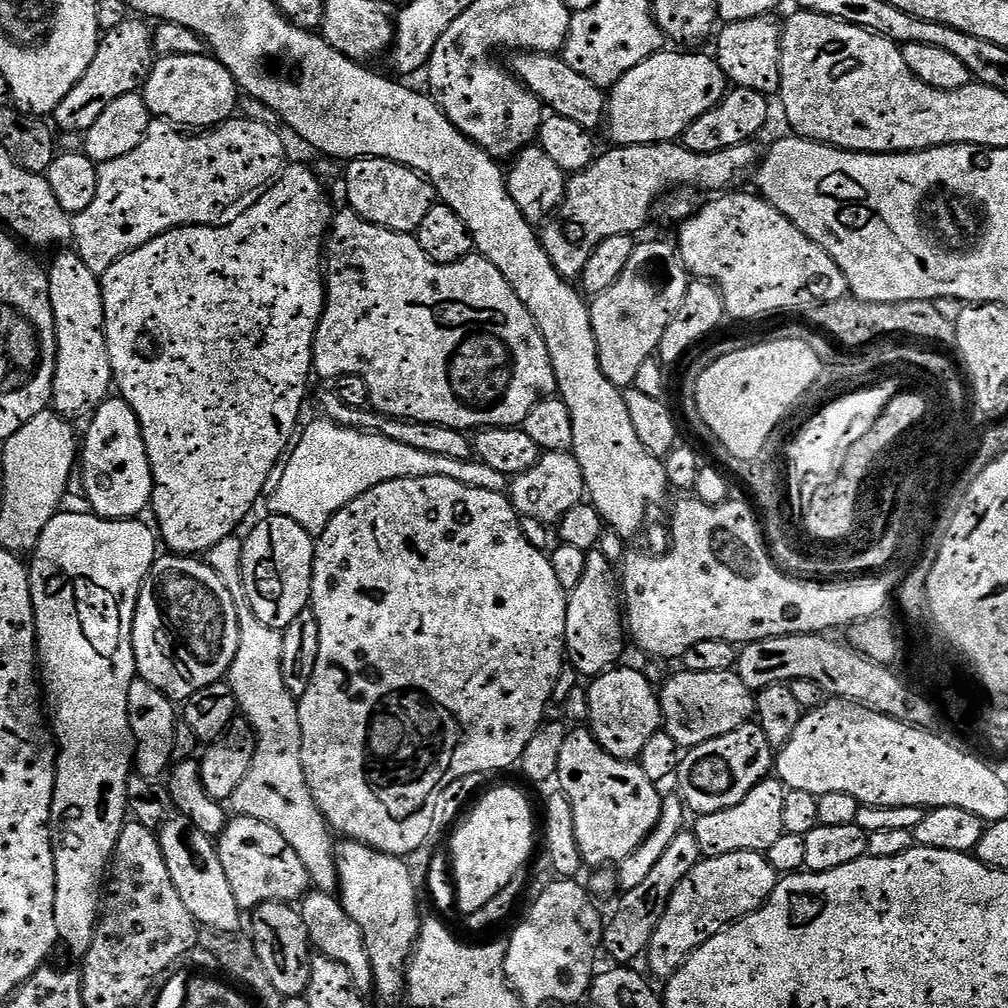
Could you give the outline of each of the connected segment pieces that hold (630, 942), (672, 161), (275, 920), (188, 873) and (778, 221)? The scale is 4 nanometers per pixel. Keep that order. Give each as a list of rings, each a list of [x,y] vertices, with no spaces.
[[[695,831],[680,832],[678,838],[670,842],[666,854],[662,854],[662,858],[650,869],[650,875],[640,885],[634,886],[634,890],[624,892],[619,897],[621,900],[616,913],[613,914],[612,920],[610,916],[605,923],[602,945],[603,951],[608,951],[616,959],[613,961],[628,966],[636,962],[632,960],[638,959],[639,956],[641,959],[647,953],[654,930],[658,930],[658,922],[662,922],[662,914],[666,914],[666,906],[674,890],[678,890],[678,882],[682,882],[682,878],[686,878],[686,874],[690,874],[690,870],[694,870],[694,866],[698,866],[701,859]]]
[[[661,142],[658,144],[625,144],[623,146],[609,147],[609,152],[597,155],[592,165],[575,173],[567,181],[564,189],[564,201],[556,209],[554,215],[543,225],[539,233],[540,243],[544,245],[550,262],[562,274],[566,280],[575,281],[582,274],[590,254],[606,238],[615,236],[632,236],[639,228],[648,224],[652,216],[652,207],[659,202],[660,196],[667,194],[671,188],[676,190],[688,190],[684,188],[720,188],[716,190],[728,190],[739,180],[744,180],[757,167],[755,143],[749,142],[730,146],[726,150],[718,150],[714,154],[698,154],[694,150],[685,148],[680,142]]]
[[[266,902],[257,906],[251,916],[251,938],[256,944],[258,958],[262,958],[262,966],[266,966],[266,974],[270,974],[270,982],[274,982],[277,993],[284,998],[304,996],[310,982],[314,949],[306,930],[306,922],[302,922],[300,917],[299,907],[282,902]]]
[[[183,814],[173,815],[159,829],[158,835],[170,878],[174,878],[174,886],[178,889],[182,903],[186,910],[190,910],[197,925],[213,928],[216,932],[240,932],[242,910],[234,900],[234,890],[230,890],[230,878],[226,878],[226,870],[222,870],[217,841],[202,834],[202,830],[198,830],[198,826],[194,826],[194,822],[190,822],[190,818]]]
[[[732,190],[720,194],[717,200],[695,209],[693,215],[679,225],[680,233],[674,239],[680,261],[697,280],[714,284],[724,299],[724,310],[736,320],[756,320],[771,312],[792,312],[795,308],[811,310],[817,304],[843,300],[849,295],[848,283],[838,270],[834,258],[826,254],[794,222],[790,222],[769,200],[759,194]]]

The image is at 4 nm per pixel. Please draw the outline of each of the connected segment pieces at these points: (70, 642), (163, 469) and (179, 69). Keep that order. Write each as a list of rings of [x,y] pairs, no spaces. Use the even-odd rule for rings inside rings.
[[[61,510],[61,511],[59,511],[59,512],[57,512],[57,513],[56,513],[56,516],[55,516],[55,517],[54,517],[54,518],[50,518],[50,522],[49,522],[49,523],[48,523],[48,525],[47,525],[47,526],[46,526],[46,530],[42,530],[42,538],[41,538],[41,539],[40,539],[40,541],[39,541],[39,542],[38,542],[38,543],[36,543],[36,546],[35,546],[35,549],[34,549],[34,551],[33,551],[33,552],[32,552],[32,553],[31,553],[31,556],[30,556],[30,575],[31,575],[31,578],[32,578],[32,601],[33,601],[33,602],[34,602],[34,614],[35,614],[35,615],[36,615],[36,651],[37,651],[37,653],[38,653],[38,668],[39,668],[39,671],[40,671],[40,672],[41,672],[41,673],[42,673],[42,684],[43,684],[43,687],[44,687],[44,688],[45,688],[45,689],[46,689],[46,704],[47,704],[47,707],[48,707],[48,708],[49,708],[49,709],[50,709],[50,724],[51,724],[51,727],[52,727],[52,728],[53,728],[53,729],[54,729],[54,739],[55,739],[55,741],[56,741],[56,743],[57,743],[57,745],[58,745],[58,755],[57,755],[57,758],[56,758],[56,790],[55,790],[55,800],[54,800],[54,802],[53,802],[53,803],[52,803],[52,814],[53,814],[53,817],[54,817],[54,818],[55,818],[55,819],[56,819],[56,820],[57,820],[57,821],[58,821],[58,826],[59,826],[59,820],[60,820],[60,826],[61,826],[61,830],[60,830],[60,828],[59,828],[59,830],[58,830],[58,847],[57,847],[57,848],[56,848],[56,858],[55,858],[55,874],[56,874],[56,888],[55,888],[55,921],[56,921],[56,923],[57,923],[57,927],[58,927],[58,934],[59,934],[59,936],[60,936],[60,941],[61,941],[61,943],[62,943],[62,944],[63,944],[63,945],[64,945],[64,946],[66,946],[66,945],[67,945],[67,946],[68,946],[68,948],[69,948],[69,950],[70,950],[70,951],[71,951],[71,952],[72,952],[72,953],[73,953],[73,954],[74,954],[74,955],[76,955],[76,958],[82,958],[82,957],[83,957],[83,956],[84,956],[84,955],[85,955],[85,954],[86,954],[86,953],[88,953],[88,952],[89,952],[89,948],[90,948],[90,946],[92,946],[92,945],[93,945],[93,940],[94,940],[94,936],[95,936],[95,934],[96,934],[96,928],[97,928],[97,926],[98,926],[98,924],[99,924],[99,917],[100,917],[100,914],[101,914],[101,911],[102,911],[102,905],[103,905],[103,897],[104,897],[104,893],[105,893],[105,890],[106,890],[106,883],[107,883],[107,877],[108,877],[108,873],[109,873],[109,870],[110,870],[110,867],[111,867],[111,860],[112,860],[112,856],[113,856],[113,854],[114,854],[114,852],[115,852],[115,850],[116,850],[116,846],[117,846],[117,842],[118,842],[118,838],[120,838],[120,837],[121,837],[121,831],[122,831],[122,829],[123,829],[123,828],[124,828],[124,826],[125,826],[125,823],[126,823],[126,821],[127,821],[127,818],[128,818],[128,811],[127,811],[127,809],[128,809],[128,779],[129,779],[129,777],[130,777],[130,776],[132,776],[132,775],[133,775],[133,772],[134,772],[134,741],[133,741],[133,738],[132,738],[132,727],[131,727],[131,726],[130,726],[130,718],[129,718],[129,717],[128,717],[128,691],[129,691],[129,690],[130,690],[130,686],[131,686],[131,685],[132,685],[132,681],[133,681],[133,680],[135,680],[135,679],[137,679],[137,676],[138,676],[138,673],[137,673],[137,670],[136,670],[136,655],[135,655],[135,654],[134,654],[134,646],[133,646],[133,645],[132,645],[132,627],[133,627],[133,626],[134,626],[134,618],[135,618],[135,617],[136,617],[136,603],[137,603],[137,602],[138,602],[138,598],[139,598],[139,597],[140,597],[140,591],[141,591],[141,590],[142,590],[142,586],[143,586],[143,585],[144,585],[144,579],[145,579],[145,578],[147,578],[147,577],[148,577],[148,572],[149,572],[149,571],[150,571],[150,569],[152,569],[152,566],[153,566],[153,564],[155,564],[155,563],[156,563],[156,561],[157,561],[157,559],[158,559],[158,551],[157,551],[157,552],[156,552],[156,544],[157,544],[157,548],[158,548],[158,536],[157,536],[157,533],[156,533],[156,532],[155,532],[155,531],[153,531],[153,529],[152,529],[152,528],[151,528],[151,527],[149,527],[149,528],[150,528],[150,529],[148,529],[148,528],[147,528],[147,526],[146,526],[146,525],[144,525],[144,524],[143,524],[143,522],[142,522],[142,521],[143,521],[143,519],[140,519],[140,518],[133,518],[133,519],[131,519],[131,520],[103,520],[103,518],[101,518],[101,517],[100,517],[100,516],[98,516],[98,515],[95,515],[95,514],[93,514],[93,513],[92,513],[92,512],[91,512],[91,511],[88,511],[88,510],[83,510],[83,511],[84,511],[84,512],[67,512],[67,510]]]
[[[289,163],[255,197],[257,200],[229,224],[189,224],[182,228],[172,228],[158,238],[146,242],[146,246],[126,254],[100,276],[104,333],[110,354],[112,378],[118,392],[120,388],[119,395],[132,407],[142,426],[142,438],[146,442],[146,454],[152,467],[150,512],[151,515],[156,515],[155,527],[158,529],[159,539],[163,547],[164,544],[168,547],[165,549],[169,553],[196,558],[233,535],[237,531],[235,528],[251,514],[252,507],[262,500],[270,470],[274,470],[274,466],[285,459],[293,443],[294,433],[301,423],[300,411],[304,408],[304,395],[308,392],[308,375],[311,377],[314,372],[312,347],[324,313],[326,272],[322,267],[322,253],[326,248],[326,237],[332,227],[334,215],[331,202],[324,200],[321,177],[313,169],[312,172],[304,164]]]
[[[210,54],[159,57],[142,89],[153,117],[182,126],[188,124],[192,130],[210,130],[223,124],[235,113],[238,94],[240,88],[236,79],[219,59]]]

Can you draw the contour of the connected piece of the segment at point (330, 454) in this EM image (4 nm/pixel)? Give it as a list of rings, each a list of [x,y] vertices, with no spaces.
[[[317,418],[312,420],[308,425],[303,425],[302,431],[299,433],[298,439],[291,445],[290,451],[287,453],[286,459],[283,461],[284,469],[282,470],[282,479],[278,482],[278,490],[274,490],[274,494],[270,498],[271,515],[285,516],[294,522],[298,522],[298,526],[302,526],[302,530],[306,530],[312,537],[318,538],[326,530],[326,526],[334,518],[336,512],[341,512],[350,502],[354,502],[354,498],[358,498],[362,494],[366,494],[374,486],[382,486],[382,482],[390,482],[391,480],[405,480],[413,476],[414,478],[422,478],[423,476],[445,476],[446,478],[454,478],[458,482],[462,482],[466,486],[474,486],[482,490],[490,490],[491,492],[507,493],[510,488],[509,477],[498,474],[498,470],[490,470],[490,466],[481,464],[479,460],[473,458],[470,460],[459,460],[458,458],[442,458],[442,454],[426,454],[426,450],[414,450],[414,446],[406,446],[403,442],[398,442],[394,438],[386,438],[378,432],[370,432],[359,428],[346,428],[342,424],[335,424],[332,420]]]

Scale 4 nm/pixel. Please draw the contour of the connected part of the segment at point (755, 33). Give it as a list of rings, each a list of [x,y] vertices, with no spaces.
[[[775,15],[750,18],[750,22],[734,22],[721,27],[716,40],[714,58],[735,87],[758,90],[764,96],[775,97],[780,91],[780,55],[782,54],[782,24]]]

